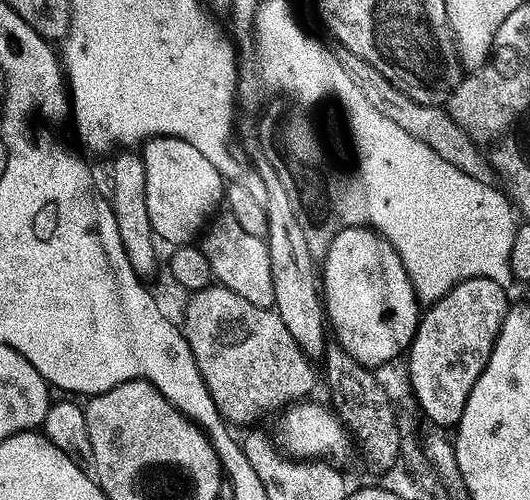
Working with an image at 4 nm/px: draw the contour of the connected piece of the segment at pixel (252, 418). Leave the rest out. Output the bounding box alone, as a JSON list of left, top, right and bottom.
[181,285,315,428]

